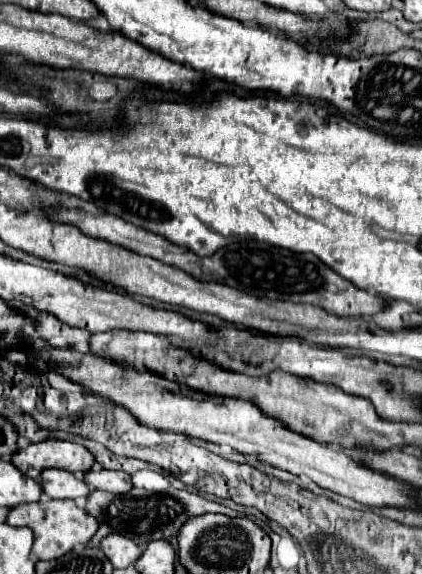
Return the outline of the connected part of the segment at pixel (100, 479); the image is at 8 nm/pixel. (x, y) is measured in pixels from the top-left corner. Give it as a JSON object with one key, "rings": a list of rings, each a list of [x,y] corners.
{"rings":[[[90,469],[84,473],[84,483],[90,489],[110,491],[110,493],[126,493],[132,489],[130,475],[124,471],[108,471],[108,469]]]}

